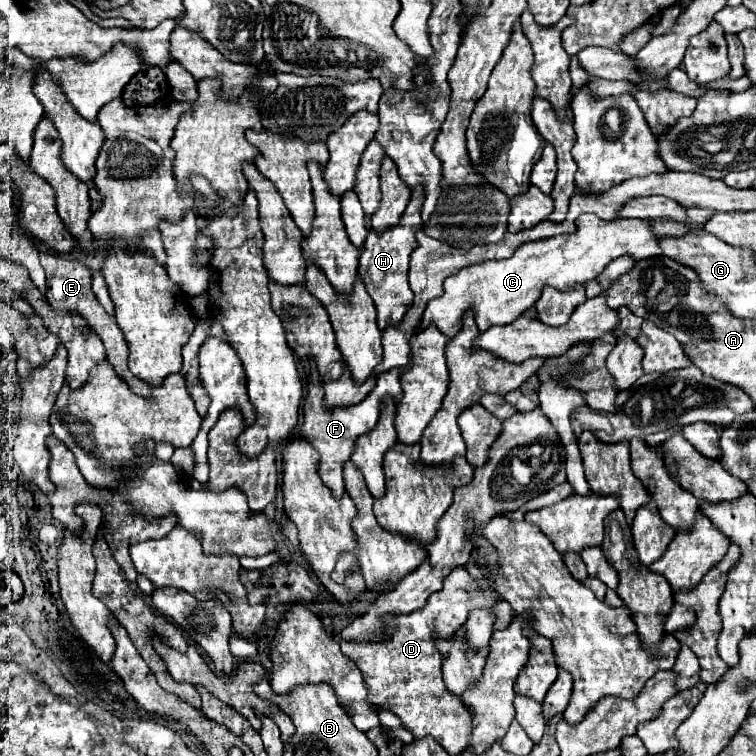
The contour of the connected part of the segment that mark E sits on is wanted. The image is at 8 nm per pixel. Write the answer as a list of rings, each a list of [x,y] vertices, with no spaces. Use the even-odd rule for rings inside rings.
[[[42,253],[40,259],[42,259],[42,267],[46,271],[46,299],[48,299],[48,303],[54,309],[60,309],[60,311],[80,313],[90,323],[90,327],[98,333],[98,337],[102,339],[102,343],[106,347],[106,357],[108,357],[110,365],[116,369],[118,377],[122,377],[136,395],[144,395],[144,397],[150,395],[150,385],[140,381],[138,377],[134,377],[128,369],[128,345],[124,341],[124,335],[122,335],[116,319],[108,317],[108,313],[104,311],[100,301],[92,293],[92,273],[90,273],[90,269],[80,261],[64,259],[64,257],[50,255],[50,253]]]

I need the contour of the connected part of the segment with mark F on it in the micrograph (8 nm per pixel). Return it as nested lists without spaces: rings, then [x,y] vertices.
[[[312,363],[312,371],[310,371],[310,383],[308,383],[308,395],[304,401],[304,425],[302,425],[302,433],[304,437],[312,443],[312,447],[320,453],[320,477],[324,481],[326,487],[330,487],[332,495],[336,499],[340,499],[344,495],[344,477],[342,477],[342,465],[344,461],[350,459],[350,453],[354,449],[354,441],[366,433],[372,431],[372,427],[376,427],[378,417],[380,417],[380,401],[390,395],[396,401],[402,397],[402,387],[400,387],[400,373],[404,369],[392,369],[388,373],[382,373],[378,377],[378,385],[374,387],[374,391],[362,401],[356,403],[352,407],[336,407],[336,409],[326,409],[324,403],[324,387],[322,381],[318,377],[318,371]]]

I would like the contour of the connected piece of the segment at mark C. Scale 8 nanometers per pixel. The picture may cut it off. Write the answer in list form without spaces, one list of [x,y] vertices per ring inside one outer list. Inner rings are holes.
[[[688,207],[686,221],[674,221],[668,217],[644,221],[644,219],[600,219],[594,213],[582,213],[576,219],[576,233],[556,235],[540,241],[530,241],[520,245],[510,259],[504,261],[486,261],[480,265],[470,265],[456,275],[444,281],[444,295],[436,297],[426,305],[420,329],[428,327],[436,321],[436,327],[446,337],[456,337],[462,325],[462,315],[466,309],[474,311],[474,319],[478,329],[484,333],[494,325],[508,325],[516,321],[526,309],[530,309],[538,297],[542,287],[548,283],[554,289],[574,289],[576,285],[588,283],[598,277],[604,267],[622,257],[630,255],[634,261],[642,261],[648,257],[660,255],[660,237],[684,237],[696,229],[704,229],[706,221],[714,215],[710,209]]]

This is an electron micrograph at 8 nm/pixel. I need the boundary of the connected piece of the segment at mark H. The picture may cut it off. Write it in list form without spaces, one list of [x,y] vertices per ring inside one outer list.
[[[416,185],[412,189],[412,199],[410,199],[408,207],[398,221],[402,225],[392,225],[390,229],[386,229],[380,235],[370,231],[364,241],[364,247],[362,247],[358,273],[366,285],[366,291],[370,293],[370,297],[376,305],[380,329],[398,325],[402,321],[402,317],[406,315],[408,305],[412,305],[412,289],[408,285],[408,261],[410,261],[410,253],[416,249],[416,231],[422,227],[422,219],[420,219],[422,201],[424,201],[424,187]]]

